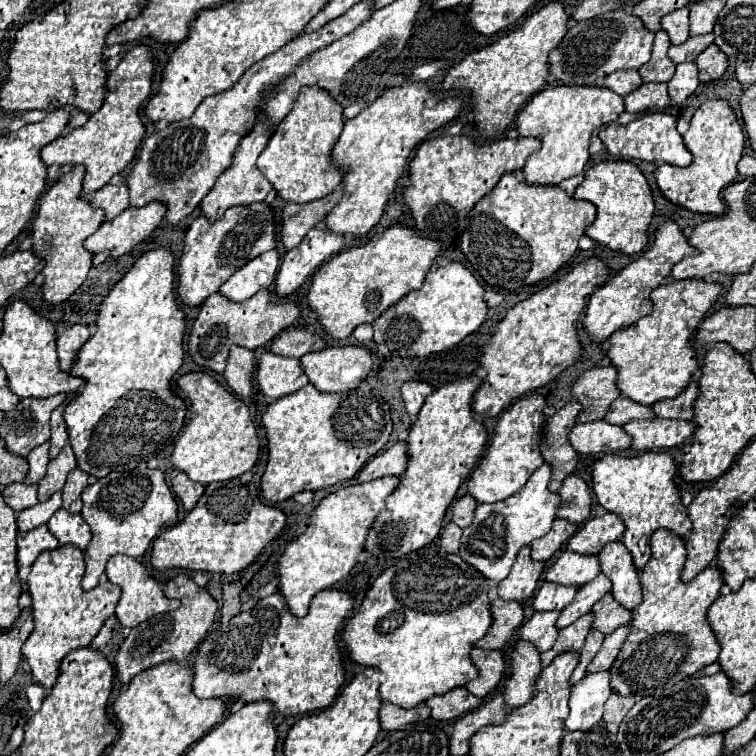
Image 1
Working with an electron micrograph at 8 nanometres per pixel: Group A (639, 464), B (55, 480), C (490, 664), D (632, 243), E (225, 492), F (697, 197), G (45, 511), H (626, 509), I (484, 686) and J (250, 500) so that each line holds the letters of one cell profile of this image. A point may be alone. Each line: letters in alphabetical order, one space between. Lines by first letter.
A H
B
C I
D
E J
F
G

